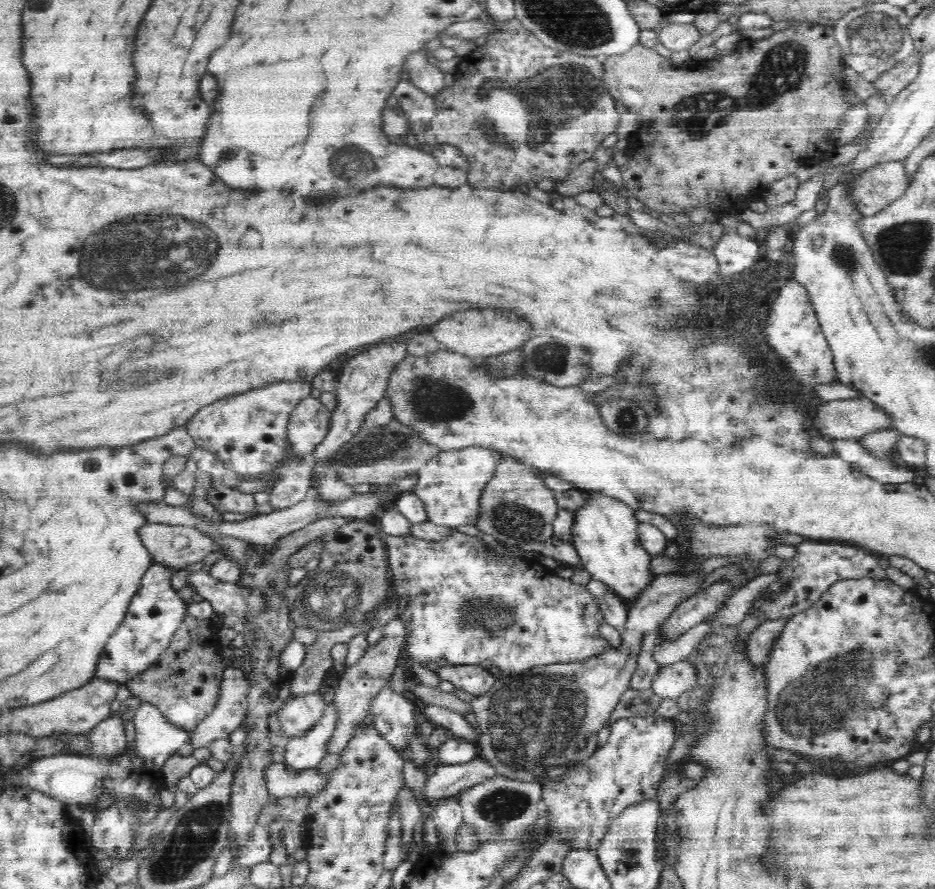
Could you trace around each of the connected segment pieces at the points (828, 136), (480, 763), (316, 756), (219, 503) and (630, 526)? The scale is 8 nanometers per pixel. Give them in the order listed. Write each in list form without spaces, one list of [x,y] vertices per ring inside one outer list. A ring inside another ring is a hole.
[[[794,23],[763,40],[743,39],[731,55],[722,55],[710,60],[689,58],[680,66],[673,65],[669,58],[659,55],[655,49],[643,46],[640,42],[622,54],[603,58],[602,63],[603,81],[607,92],[614,100],[620,100],[628,112],[640,116],[637,131],[627,138],[628,145],[624,153],[628,156],[628,162],[618,166],[618,174],[622,182],[618,188],[625,190],[627,199],[636,200],[644,211],[650,210],[658,214],[660,220],[666,222],[671,222],[672,216],[678,216],[678,214],[690,216],[690,212],[694,210],[712,212],[717,221],[722,220],[724,216],[737,217],[740,212],[749,209],[750,202],[761,198],[774,182],[793,176],[799,166],[818,166],[821,162],[830,160],[836,148],[841,145],[836,142],[836,137],[832,137],[832,134],[840,130],[842,123],[855,108],[850,100],[852,90],[848,85],[848,76],[844,72],[843,47],[833,38],[833,27],[823,27],[817,23]]]
[[[484,757],[452,766],[437,766],[434,774],[429,776],[426,784],[426,797],[436,800],[440,797],[454,797],[459,793],[484,781],[504,777],[504,773]]]
[[[332,700],[325,706],[322,716],[314,723],[314,726],[302,736],[290,736],[288,743],[285,746],[284,763],[288,767],[303,769],[311,766],[316,766],[323,759],[323,756],[328,752],[328,744],[332,741],[340,722],[340,707],[336,701]]]
[[[214,481],[210,488],[206,490],[208,504],[216,507],[216,511],[223,513],[249,513],[254,516],[254,506],[256,506],[253,494],[241,492],[232,486]]]
[[[588,493],[592,502],[580,508],[574,532],[574,544],[583,569],[604,584],[612,595],[631,607],[646,595],[655,582],[651,552],[642,548],[636,533],[635,512],[625,504],[606,496]]]

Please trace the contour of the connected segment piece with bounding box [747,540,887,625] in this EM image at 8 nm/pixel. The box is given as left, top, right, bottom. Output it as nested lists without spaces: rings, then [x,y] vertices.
[[[802,541],[795,546],[794,556],[780,560],[780,568],[775,572],[774,582],[758,592],[751,600],[748,616],[756,618],[758,624],[764,622],[789,621],[794,615],[807,611],[842,580],[887,580],[886,569],[880,566],[880,556],[874,556],[862,549],[844,543],[828,541]]]

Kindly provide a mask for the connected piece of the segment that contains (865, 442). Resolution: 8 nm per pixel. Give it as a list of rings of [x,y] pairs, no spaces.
[[[890,424],[887,427],[864,433],[856,441],[877,463],[902,465],[899,459],[899,442],[903,439],[903,435]]]

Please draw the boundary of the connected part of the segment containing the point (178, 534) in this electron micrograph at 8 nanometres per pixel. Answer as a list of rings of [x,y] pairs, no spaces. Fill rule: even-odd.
[[[151,523],[140,530],[153,562],[166,567],[184,568],[201,562],[213,551],[212,541],[190,526]]]

